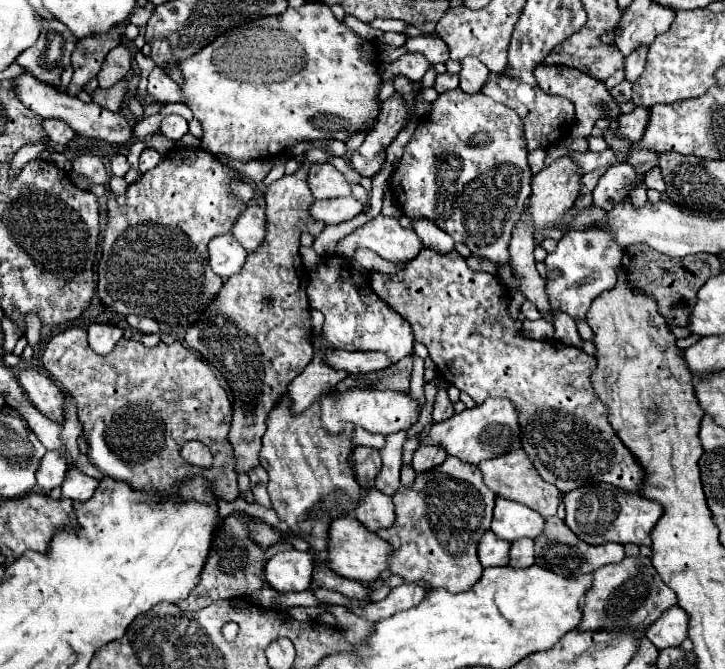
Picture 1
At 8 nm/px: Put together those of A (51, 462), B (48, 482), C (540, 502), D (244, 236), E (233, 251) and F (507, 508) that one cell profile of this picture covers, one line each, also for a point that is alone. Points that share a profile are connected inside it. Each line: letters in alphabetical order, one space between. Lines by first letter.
A B
C
D
E
F

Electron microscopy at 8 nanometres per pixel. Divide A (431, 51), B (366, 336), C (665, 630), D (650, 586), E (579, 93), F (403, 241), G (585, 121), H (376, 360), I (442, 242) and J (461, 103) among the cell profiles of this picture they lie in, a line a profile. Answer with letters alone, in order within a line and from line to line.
A
B
C
D
E G
F
H
I
J

